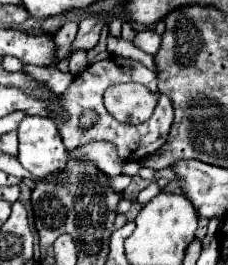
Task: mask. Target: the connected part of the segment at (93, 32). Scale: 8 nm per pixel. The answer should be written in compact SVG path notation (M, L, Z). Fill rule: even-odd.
M89 17L89 19L83 19L78 25L79 29L77 37L75 37L75 41L71 43L71 51L69 51L69 55L71 55L73 51L89 51L89 49L93 49L93 47L97 45L97 41L99 41L99 33L101 33L101 29L103 29L103 21L101 21L99 17Z

